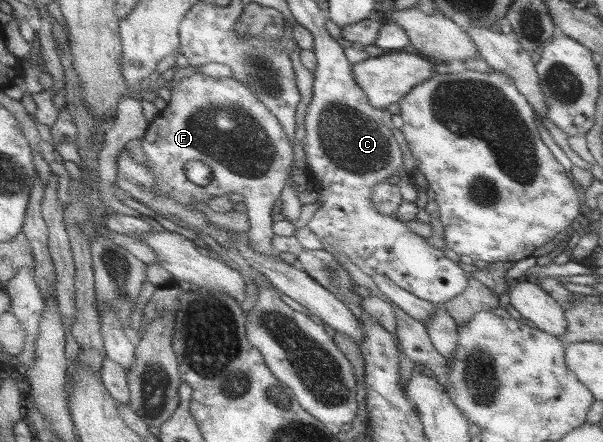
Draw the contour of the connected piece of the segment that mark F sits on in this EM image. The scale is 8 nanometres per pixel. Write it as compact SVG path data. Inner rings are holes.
M195 72L194 75L175 82L170 88L168 105L159 110L156 118L149 124L141 148L147 156L148 171L156 179L156 191L169 196L175 202L197 208L196 202L208 202L215 196L228 196L242 199L246 205L246 216L250 228L246 234L251 238L252 251L272 259L278 258L278 252L272 247L274 238L273 221L277 217L279 196L286 184L286 178L293 165L293 148L288 135L284 133L278 119L267 110L258 99L242 86L233 76L214 79ZM190 160L198 160L208 164L212 171L212 180L206 186L196 186L188 182L184 174L184 166Z

